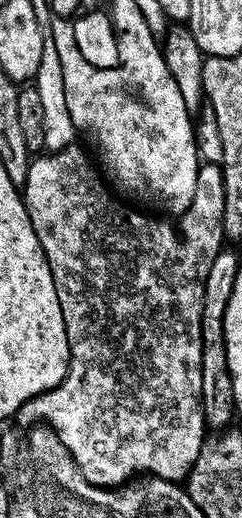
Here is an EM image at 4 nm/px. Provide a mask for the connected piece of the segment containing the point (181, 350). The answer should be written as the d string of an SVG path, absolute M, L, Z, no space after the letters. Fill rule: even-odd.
M78 145L62 147L58 151L51 151L35 158L30 164L24 184L24 198L28 217L32 221L32 229L44 249L44 257L52 269L52 277L56 285L56 297L60 301L60 309L64 313L64 325L68 333L70 346L70 364L68 373L59 387L40 393L32 397L19 409L17 422L25 425L45 425L53 429L60 437L60 441L74 458L74 465L78 472L92 485L118 489L127 481L145 473L155 479L182 481L195 470L198 458L202 452L202 445L208 438L208 428L202 398L200 397L200 357L202 356L202 310L204 309L204 285L208 281L208 269L212 269L212 261L216 261L218 252L223 250L224 236L224 181L222 169L217 163L203 162L198 168L198 180L192 197L189 211L185 211L177 220L178 231L165 218L153 219L150 214L133 206L121 207L110 196L111 188L102 184L103 176L99 168L90 164L90 159L78 148Z

